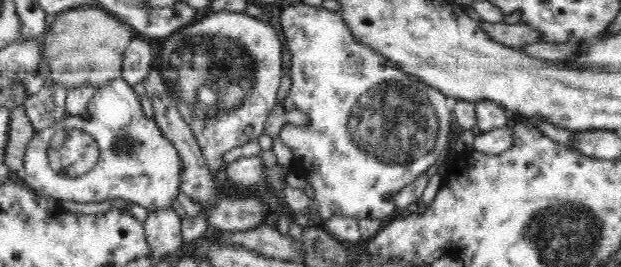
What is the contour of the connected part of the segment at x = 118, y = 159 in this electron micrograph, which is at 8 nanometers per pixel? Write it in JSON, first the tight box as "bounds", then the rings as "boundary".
{"bounds":[23,77,180,211],"boundary":[[[122,77],[112,79],[97,88],[95,96],[81,115],[66,115],[53,128],[45,128],[34,133],[27,144],[23,176],[26,184],[42,196],[58,201],[80,201],[101,203],[111,199],[124,199],[127,207],[136,203],[148,211],[171,206],[180,194],[180,161],[175,146],[163,137],[154,118],[149,119],[141,110],[141,100]]]}

